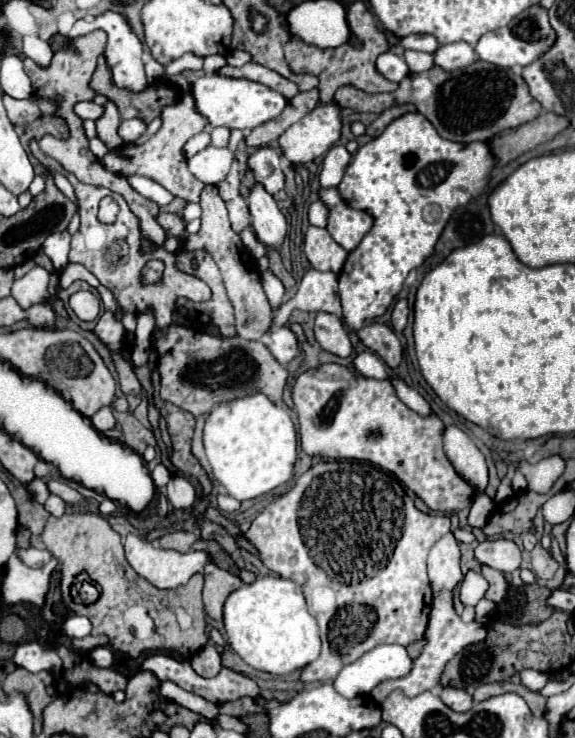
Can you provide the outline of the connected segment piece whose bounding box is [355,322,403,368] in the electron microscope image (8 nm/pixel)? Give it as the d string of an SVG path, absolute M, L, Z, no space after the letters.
M369 324L369 326L363 326L361 330L355 332L359 336L359 340L375 354L379 354L391 368L399 366L401 362L401 342L399 338L395 336L395 332L385 326L385 324Z

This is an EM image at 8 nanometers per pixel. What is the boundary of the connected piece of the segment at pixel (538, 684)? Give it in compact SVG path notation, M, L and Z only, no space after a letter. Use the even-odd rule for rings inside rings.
M523 670L521 672L521 684L533 692L539 692L547 682L549 682L549 676L543 672L537 672L537 670Z

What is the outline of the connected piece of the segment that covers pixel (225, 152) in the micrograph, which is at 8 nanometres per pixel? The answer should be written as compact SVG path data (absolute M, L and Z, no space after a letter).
M209 146L193 156L193 176L203 184L219 184L229 174L233 154L229 148Z

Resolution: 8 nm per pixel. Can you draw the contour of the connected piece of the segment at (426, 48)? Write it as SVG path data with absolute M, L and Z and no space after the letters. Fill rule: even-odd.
M411 34L411 36L405 36L399 40L399 44L403 48L411 48L411 50L421 50L421 52L433 52L439 44L433 36L429 34Z

